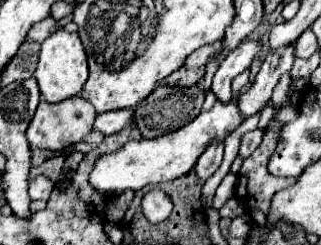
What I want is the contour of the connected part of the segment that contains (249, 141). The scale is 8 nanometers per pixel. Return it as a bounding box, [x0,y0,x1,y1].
[239,129,263,159]

